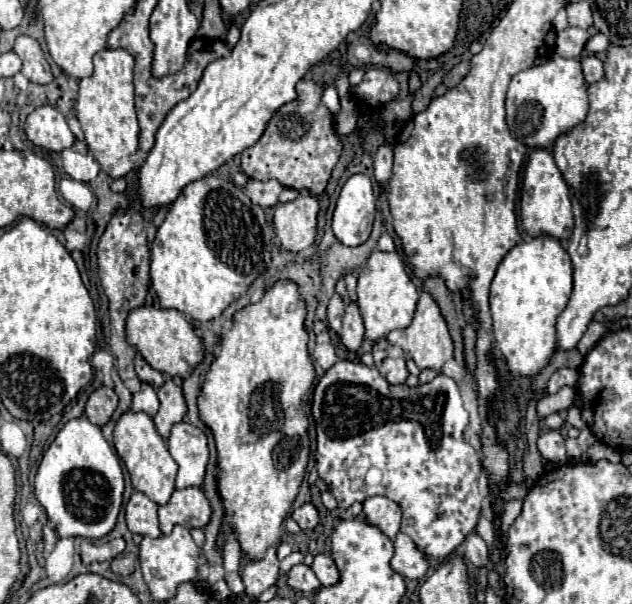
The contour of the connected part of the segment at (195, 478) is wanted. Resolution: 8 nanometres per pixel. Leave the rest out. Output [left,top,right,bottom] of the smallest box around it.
[168,421,208,487]

